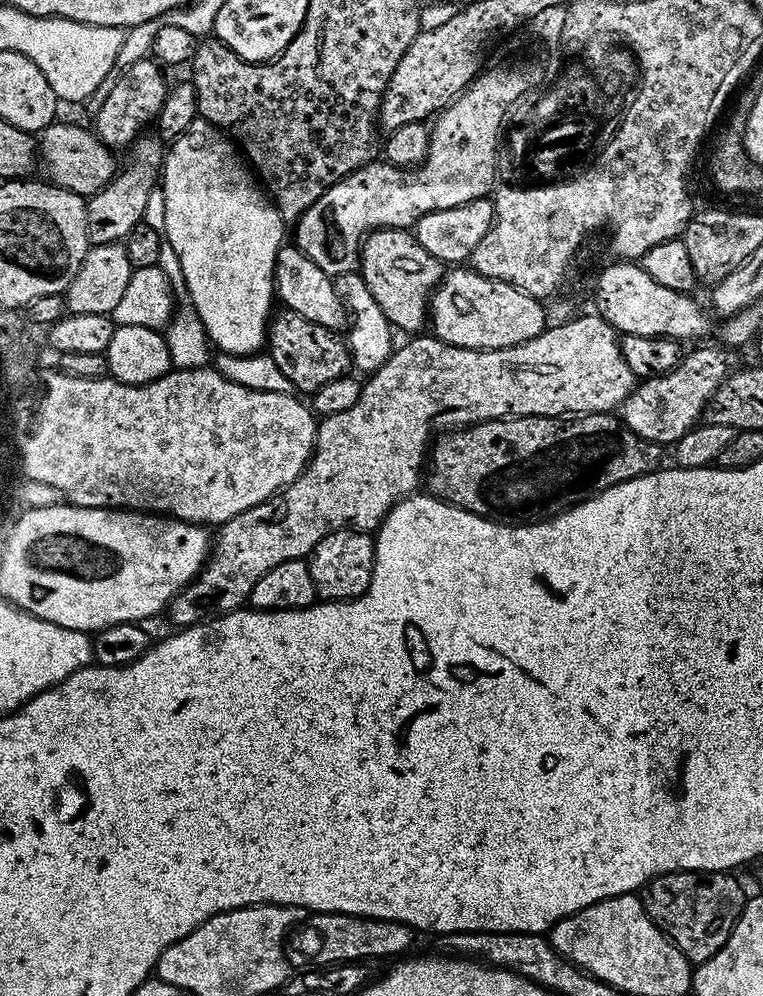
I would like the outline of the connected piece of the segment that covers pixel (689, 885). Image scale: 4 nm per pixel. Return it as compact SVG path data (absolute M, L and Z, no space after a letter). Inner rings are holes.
M667 872L642 889L646 914L693 965L708 960L730 938L746 903L744 888L728 872Z

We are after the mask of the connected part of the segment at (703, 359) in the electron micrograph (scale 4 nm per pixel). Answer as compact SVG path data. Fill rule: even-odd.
M719 347L696 348L689 356L688 353L681 355L674 371L641 379L620 405L619 419L644 440L661 446L675 446L691 428L701 423L712 395L737 367L736 356L732 353L735 351Z

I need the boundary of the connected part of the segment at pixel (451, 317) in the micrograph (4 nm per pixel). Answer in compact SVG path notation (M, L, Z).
M470 266L445 271L430 301L430 328L435 339L459 348L513 348L529 344L545 331L539 299L501 280L486 278Z

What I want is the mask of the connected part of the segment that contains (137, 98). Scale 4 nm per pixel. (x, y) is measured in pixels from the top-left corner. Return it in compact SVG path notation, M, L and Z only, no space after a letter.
M145 58L134 62L130 70L120 73L110 89L106 102L102 102L100 109L94 113L94 131L101 142L113 150L123 149L131 145L137 136L145 131L144 128L153 123L160 115L160 107L168 96L169 81L164 81L161 65L155 59Z

